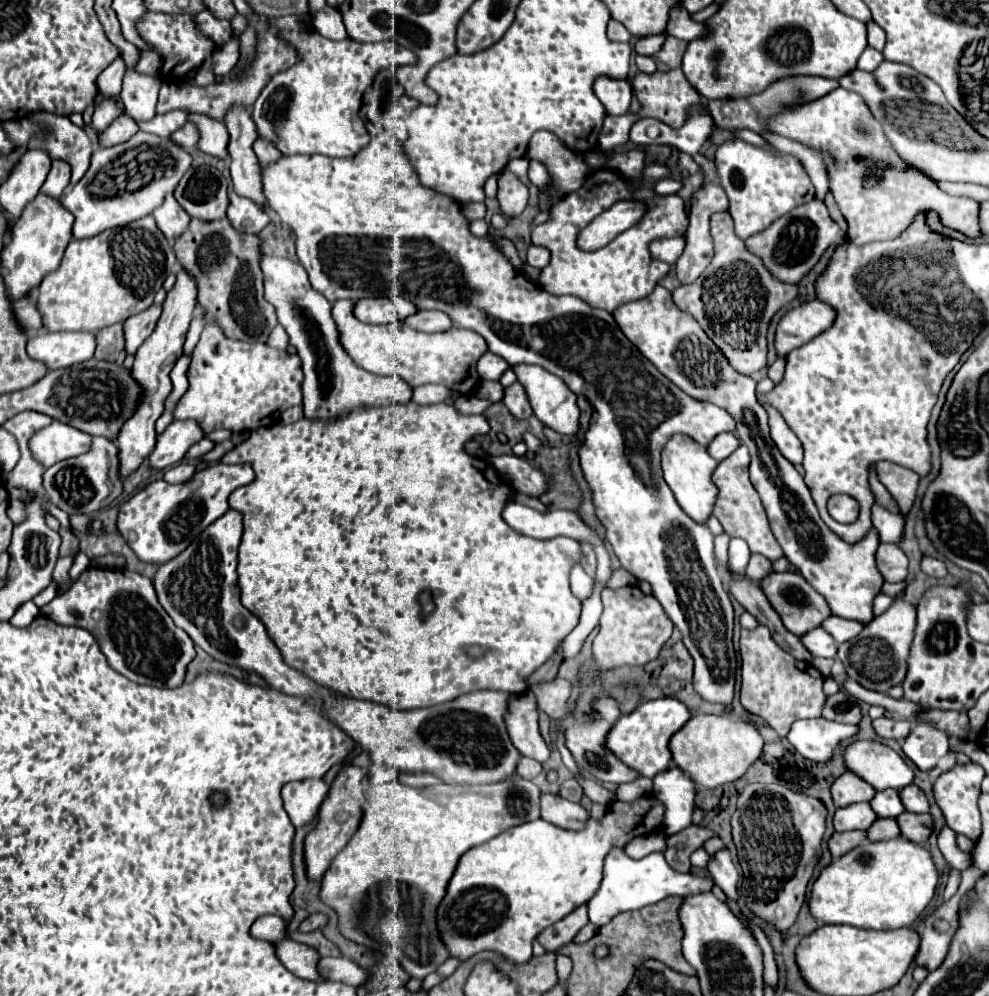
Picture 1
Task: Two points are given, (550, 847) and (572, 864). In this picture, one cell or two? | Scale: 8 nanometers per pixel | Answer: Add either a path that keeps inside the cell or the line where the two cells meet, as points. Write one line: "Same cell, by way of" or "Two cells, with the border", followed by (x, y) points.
Same cell, by way of (559, 857)

